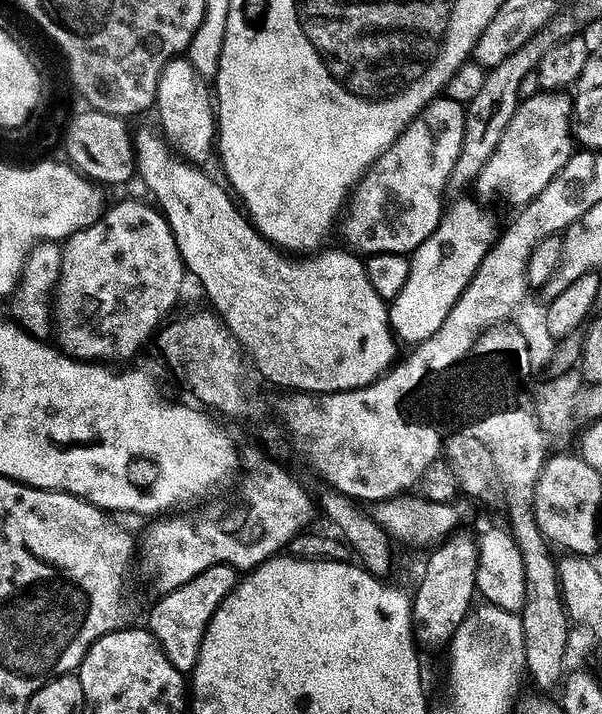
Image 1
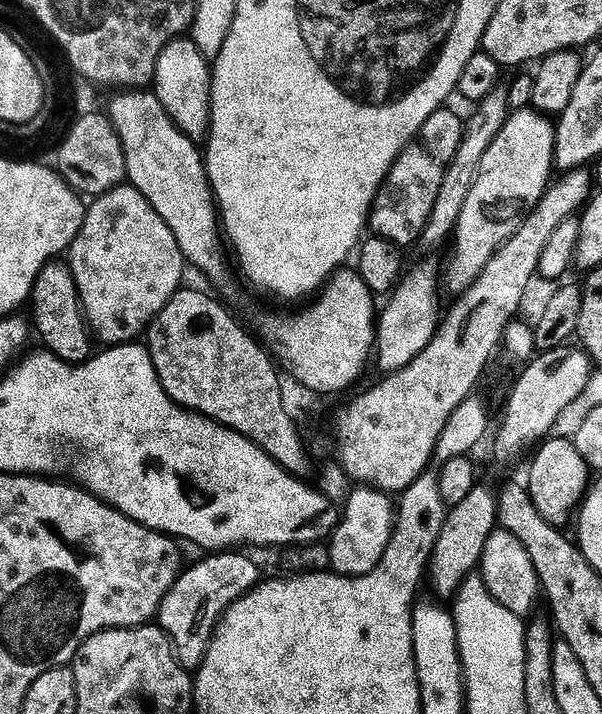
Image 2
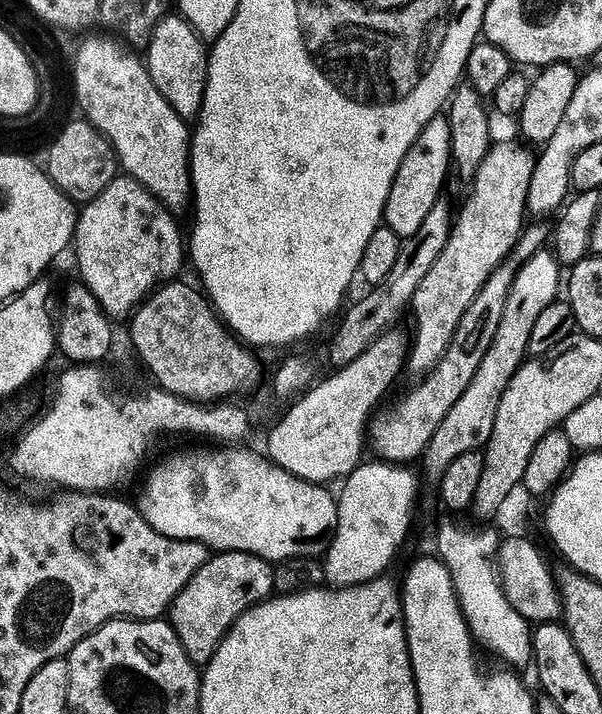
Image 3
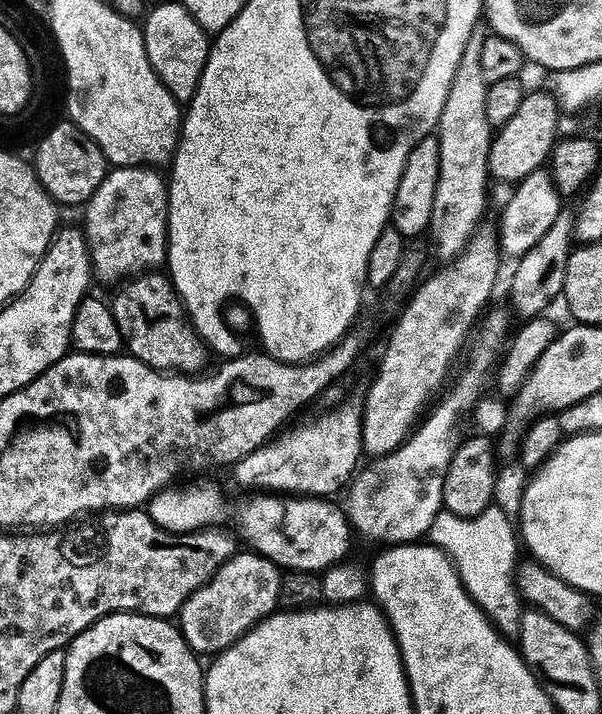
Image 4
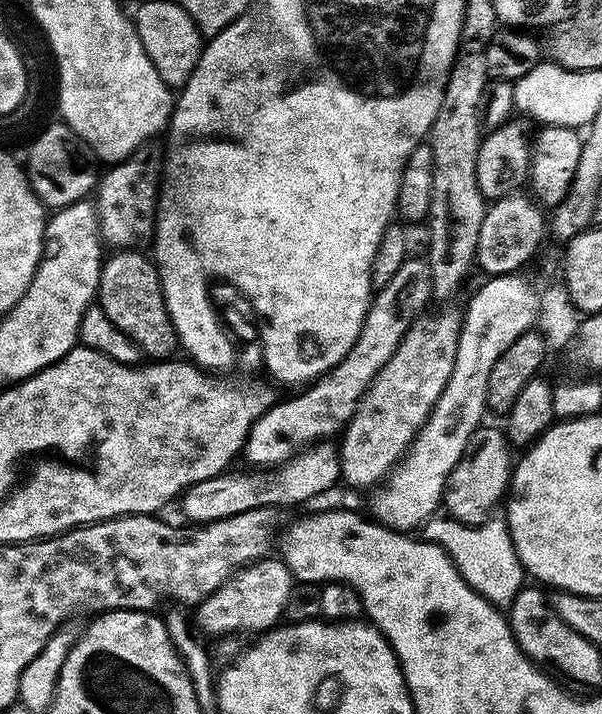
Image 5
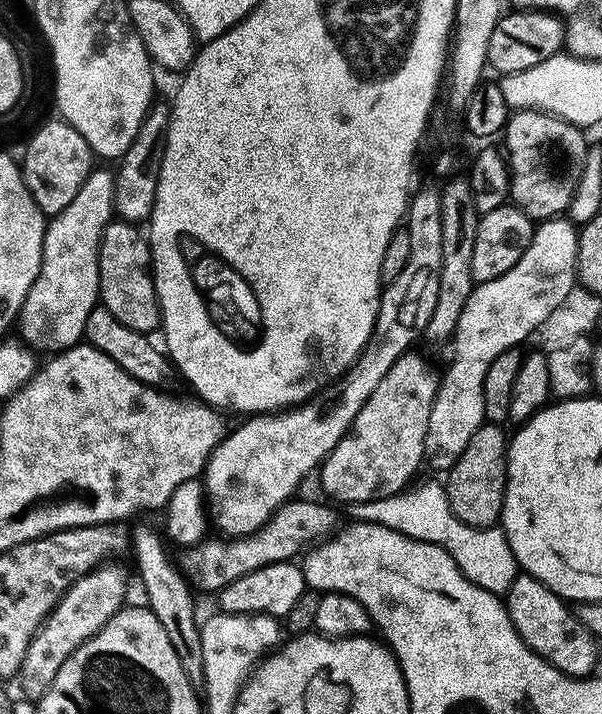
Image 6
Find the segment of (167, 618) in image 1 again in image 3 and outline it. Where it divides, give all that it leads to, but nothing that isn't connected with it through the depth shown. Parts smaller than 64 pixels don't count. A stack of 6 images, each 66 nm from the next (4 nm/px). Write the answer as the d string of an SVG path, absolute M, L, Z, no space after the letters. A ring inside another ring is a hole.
M218 552L205 562L170 609L172 629L178 634L188 657L198 666L207 666L238 618L276 592L275 577L275 567L269 561L245 552Z

